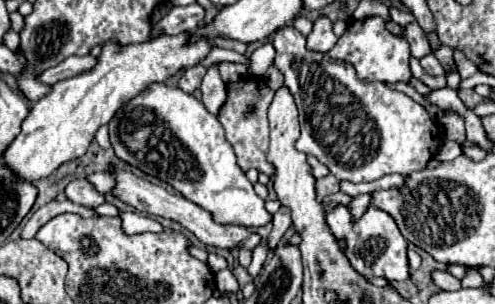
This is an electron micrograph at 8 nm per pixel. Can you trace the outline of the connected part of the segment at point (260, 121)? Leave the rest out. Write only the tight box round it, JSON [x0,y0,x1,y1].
[217,77,275,177]

